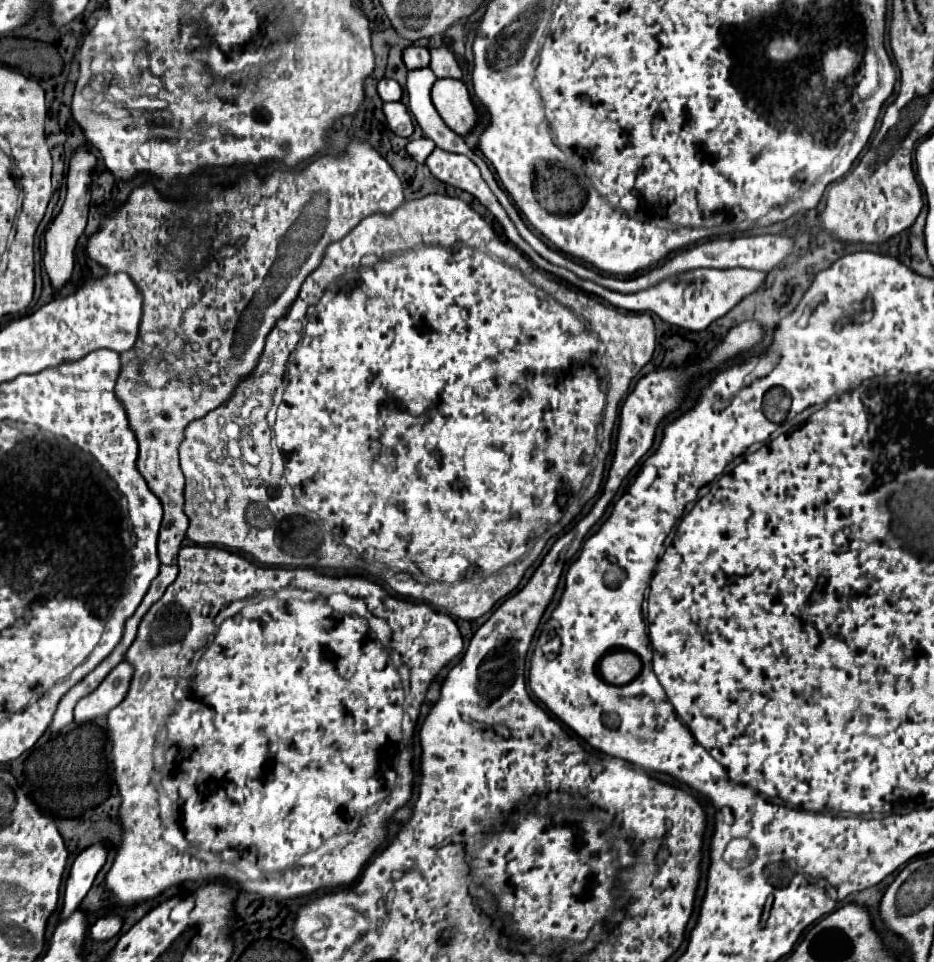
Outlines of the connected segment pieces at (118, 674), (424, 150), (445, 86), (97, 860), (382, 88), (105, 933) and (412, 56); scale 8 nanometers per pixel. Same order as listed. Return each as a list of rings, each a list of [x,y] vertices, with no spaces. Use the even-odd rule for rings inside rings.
[[[122,661],[122,665],[116,665],[92,691],[92,695],[86,695],[78,701],[74,709],[74,723],[88,723],[96,717],[106,717],[108,711],[124,699],[130,677],[132,667],[126,661]]]
[[[426,137],[416,139],[416,141],[408,141],[408,145],[406,145],[406,151],[410,153],[410,157],[418,163],[424,163],[426,157],[432,153],[432,149],[434,149],[434,143]]]
[[[436,79],[432,85],[432,103],[444,123],[458,135],[466,135],[476,123],[476,111],[468,89],[458,79]]]
[[[102,843],[92,845],[84,849],[72,863],[70,875],[66,879],[66,891],[64,891],[64,903],[60,909],[60,921],[68,919],[80,905],[80,901],[86,897],[88,889],[92,887],[92,881],[96,873],[102,869],[106,861],[106,847]]]
[[[384,77],[384,79],[380,79],[380,83],[378,83],[378,93],[380,93],[382,101],[400,101],[400,97],[402,97],[402,87],[400,87],[394,79]]]
[[[102,917],[92,925],[90,937],[92,937],[92,941],[102,943],[102,941],[112,939],[120,931],[120,927],[122,927],[122,919],[120,917]]]
[[[410,45],[402,51],[402,59],[408,69],[418,69],[418,67],[428,67],[428,49],[420,45]]]

